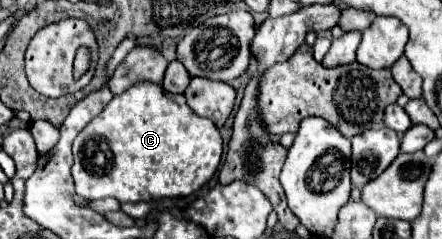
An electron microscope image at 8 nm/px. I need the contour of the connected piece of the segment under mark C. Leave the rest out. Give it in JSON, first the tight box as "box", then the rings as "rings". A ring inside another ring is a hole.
{"box":[72,82,222,202],"rings":[[[138,82],[108,102],[102,114],[76,136],[72,152],[72,176],[78,196],[88,200],[112,196],[118,202],[154,202],[158,198],[190,196],[198,192],[214,176],[220,164],[222,138],[214,122],[200,118],[190,110],[184,94],[170,94],[162,90],[160,84]]]}

